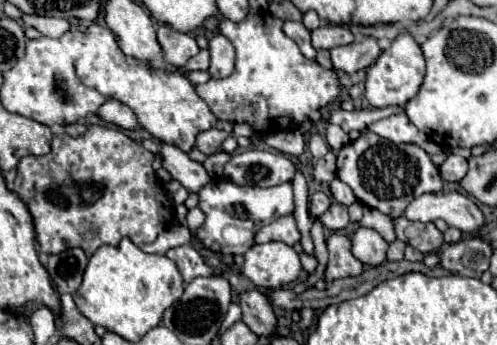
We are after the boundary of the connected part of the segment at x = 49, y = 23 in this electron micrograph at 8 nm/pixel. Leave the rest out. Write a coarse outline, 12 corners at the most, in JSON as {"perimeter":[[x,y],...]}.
{"perimeter":[[22,16],[42,36],[60,38],[70,30],[64,18]]}

